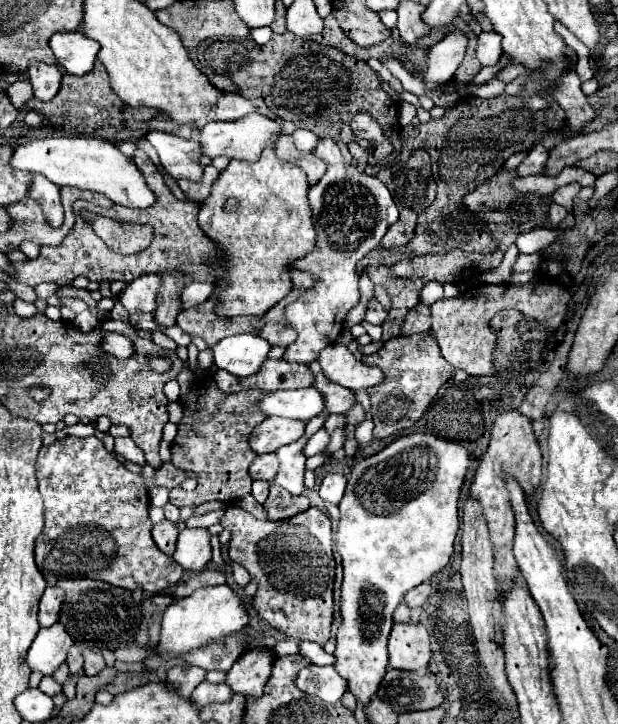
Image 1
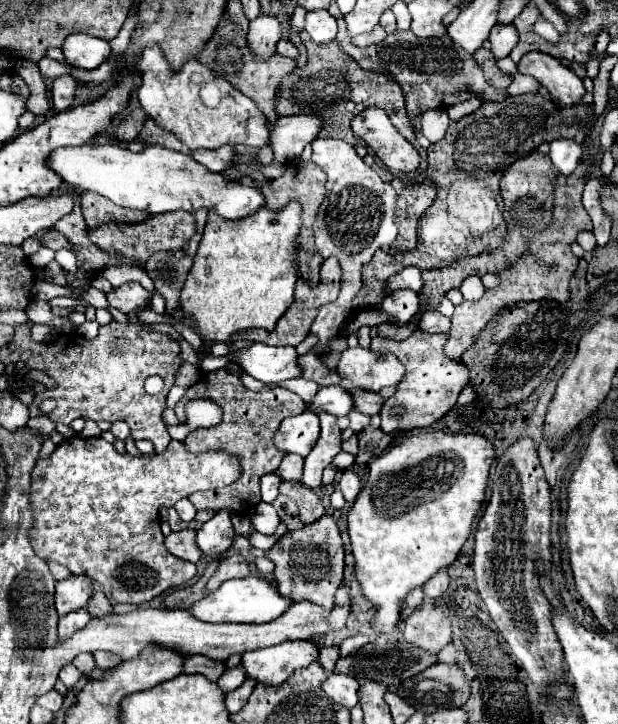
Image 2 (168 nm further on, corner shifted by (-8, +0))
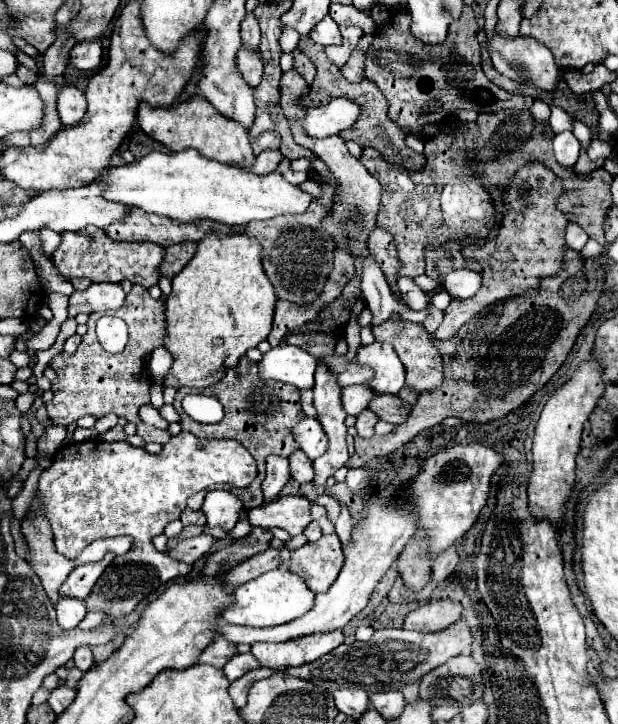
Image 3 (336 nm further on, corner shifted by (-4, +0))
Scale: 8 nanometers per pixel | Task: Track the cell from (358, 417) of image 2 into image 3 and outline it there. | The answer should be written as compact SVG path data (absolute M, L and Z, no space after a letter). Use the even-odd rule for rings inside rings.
M364 410L360 416L358 416L358 422L356 422L356 430L358 430L358 436L362 438L372 438L374 436L374 426L380 418L372 412L372 410Z

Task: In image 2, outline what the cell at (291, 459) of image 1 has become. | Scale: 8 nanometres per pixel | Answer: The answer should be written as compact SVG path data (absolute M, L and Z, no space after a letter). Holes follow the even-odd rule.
M330 414L320 416L320 438L314 444L312 452L304 458L304 470L300 482L308 488L316 488L322 484L322 470L330 464L330 460L340 452L340 428L336 426L336 418Z

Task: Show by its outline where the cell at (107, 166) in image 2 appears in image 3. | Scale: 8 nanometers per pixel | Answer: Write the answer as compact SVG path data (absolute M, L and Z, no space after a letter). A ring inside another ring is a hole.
M186 150L186 152L174 152L174 154L162 154L162 152L150 152L146 158L134 162L134 164L124 164L118 168L108 168L106 170L106 190L104 196L112 202L128 204L128 206L138 206L144 212L166 216L172 220L180 222L198 222L198 220L212 220L218 224L226 226L246 226L252 220L270 220L280 214L304 214L312 202L312 196L304 192L302 188L290 184L284 176L290 169L290 160L286 157L282 159L278 168L270 174L254 174L250 170L222 164L216 160L208 160L196 150Z

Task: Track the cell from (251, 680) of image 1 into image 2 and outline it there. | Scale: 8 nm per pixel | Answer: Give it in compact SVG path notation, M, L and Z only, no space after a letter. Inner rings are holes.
M310 640L282 642L270 648L260 648L242 656L246 678L266 686L280 686L288 674L308 666L318 658L318 648Z

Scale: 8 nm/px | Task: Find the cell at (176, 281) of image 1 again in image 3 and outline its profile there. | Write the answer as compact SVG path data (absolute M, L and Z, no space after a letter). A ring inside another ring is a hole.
M182 242L182 244L176 244L176 246L168 246L166 258L160 266L160 272L166 274L168 278L182 272L186 268L186 264L192 260L192 256L196 254L196 246L198 246L196 242Z

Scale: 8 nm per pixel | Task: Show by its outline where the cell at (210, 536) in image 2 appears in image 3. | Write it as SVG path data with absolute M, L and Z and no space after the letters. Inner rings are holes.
M210 490L206 494L204 506L202 506L202 512L208 518L206 526L210 526L210 528L220 526L226 532L230 532L236 526L242 510L244 510L244 506L242 506L240 498L228 490Z

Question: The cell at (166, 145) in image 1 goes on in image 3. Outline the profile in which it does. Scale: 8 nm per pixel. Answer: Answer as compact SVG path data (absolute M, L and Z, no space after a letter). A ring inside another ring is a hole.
M266 150L266 152L260 152L256 156L256 164L252 166L252 172L256 174L270 174L278 168L278 164L282 162L282 152L280 150Z

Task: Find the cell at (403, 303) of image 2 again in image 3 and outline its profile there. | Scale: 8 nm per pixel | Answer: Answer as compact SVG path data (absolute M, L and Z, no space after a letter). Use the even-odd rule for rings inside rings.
M398 278L398 288L402 292L404 302L412 308L412 310L424 310L430 304L428 294L416 286L416 282L412 278Z

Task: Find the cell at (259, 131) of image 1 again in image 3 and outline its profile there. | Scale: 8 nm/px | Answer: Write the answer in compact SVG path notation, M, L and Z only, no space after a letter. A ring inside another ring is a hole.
M332 98L328 106L308 108L308 118L304 118L302 122L310 136L324 138L352 128L360 116L360 110L360 104L348 98Z

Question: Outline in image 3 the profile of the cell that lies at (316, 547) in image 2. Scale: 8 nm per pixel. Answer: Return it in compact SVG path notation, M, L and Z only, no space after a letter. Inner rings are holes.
M336 534L322 536L320 542L310 542L292 550L290 560L294 574L300 574L314 592L326 592L344 564L342 544Z

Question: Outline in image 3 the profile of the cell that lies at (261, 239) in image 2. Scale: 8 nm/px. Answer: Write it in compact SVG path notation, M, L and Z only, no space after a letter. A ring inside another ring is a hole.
M244 230L230 236L208 234L200 244L192 262L172 278L172 292L166 298L166 342L164 348L172 354L174 364L164 376L163 385L204 389L224 378L226 368L234 368L246 350L256 348L268 338L272 328L276 294L268 282L268 276L260 268L260 244L248 238Z

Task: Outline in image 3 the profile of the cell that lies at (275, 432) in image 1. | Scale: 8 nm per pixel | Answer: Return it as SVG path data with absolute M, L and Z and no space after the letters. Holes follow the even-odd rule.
M302 418L302 422L294 428L294 434L300 450L312 460L320 458L328 450L328 436L316 418Z

